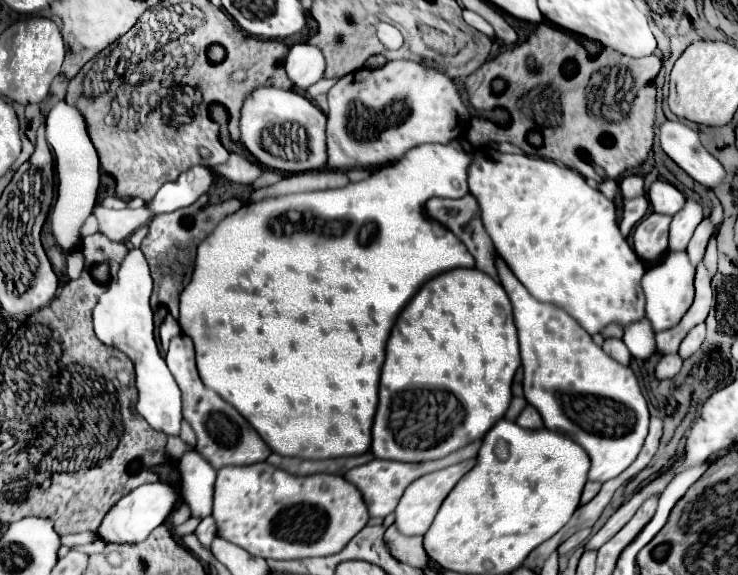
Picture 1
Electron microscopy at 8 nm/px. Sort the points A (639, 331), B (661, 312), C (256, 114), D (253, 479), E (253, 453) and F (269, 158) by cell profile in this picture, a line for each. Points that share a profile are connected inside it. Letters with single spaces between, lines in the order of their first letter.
A
B
C F
D
E

